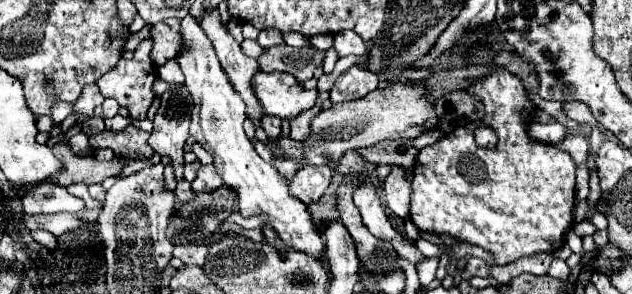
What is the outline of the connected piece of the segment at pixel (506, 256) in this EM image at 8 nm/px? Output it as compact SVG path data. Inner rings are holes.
M489 43L471 45L465 55L465 67L485 65L493 69L493 73L475 79L465 91L469 95L481 97L485 105L485 119L497 135L499 143L495 149L477 147L473 139L473 127L479 123L465 123L455 127L455 131L445 133L437 143L427 145L419 151L413 165L413 183L411 183L411 211L409 217L421 233L449 235L455 241L465 241L485 251L493 253L497 265L513 263L521 257L537 255L537 253L555 253L565 243L565 233L573 227L573 207L575 207L575 161L567 151L559 149L551 143L541 143L531 137L529 123L533 119L535 105L529 101L525 85L505 67L493 67L495 51Z

